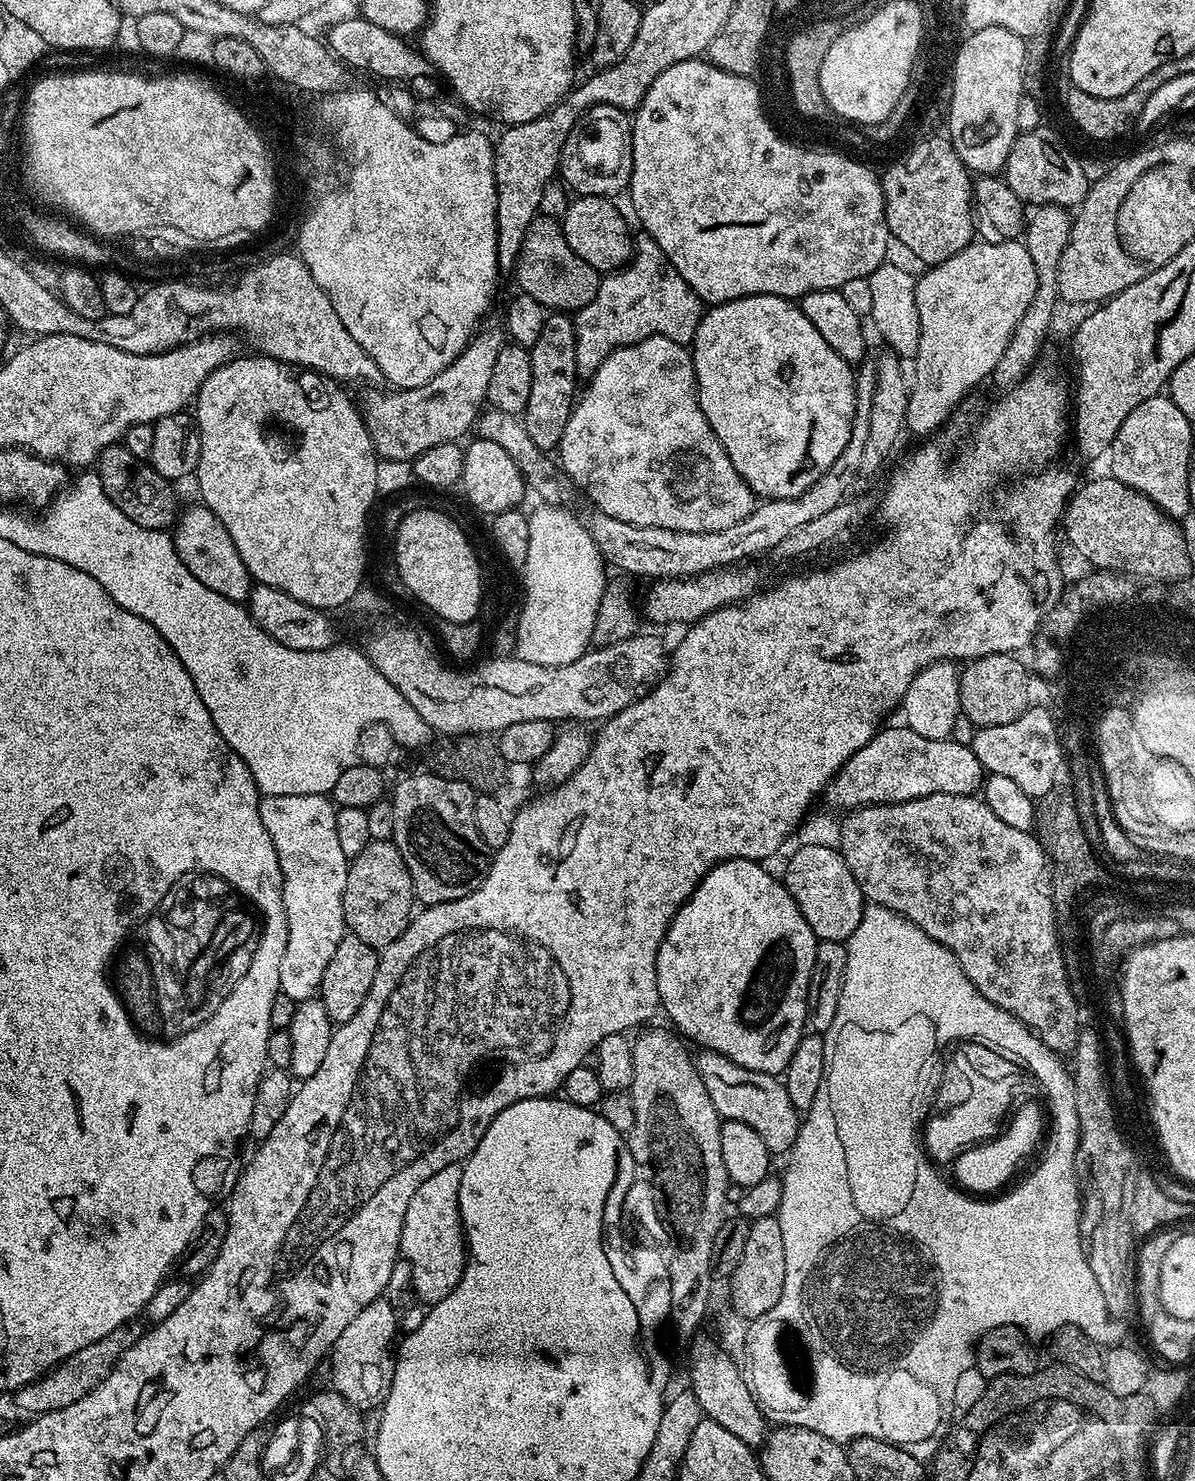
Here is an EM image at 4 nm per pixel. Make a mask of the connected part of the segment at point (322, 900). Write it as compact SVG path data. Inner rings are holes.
M278 794L261 799L262 824L274 842L284 879L286 906L286 955L282 958L280 990L291 1000L313 999L319 993L322 974L346 934L342 890L350 858L338 842L337 805L327 795Z

